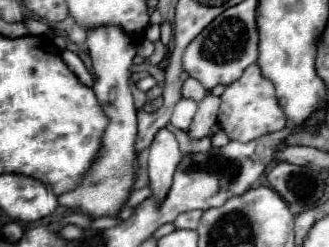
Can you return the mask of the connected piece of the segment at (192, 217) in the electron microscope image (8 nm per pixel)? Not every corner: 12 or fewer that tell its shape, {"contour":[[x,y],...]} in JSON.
{"contour":[[187,211],[175,219],[177,229],[197,229],[201,211]]}

